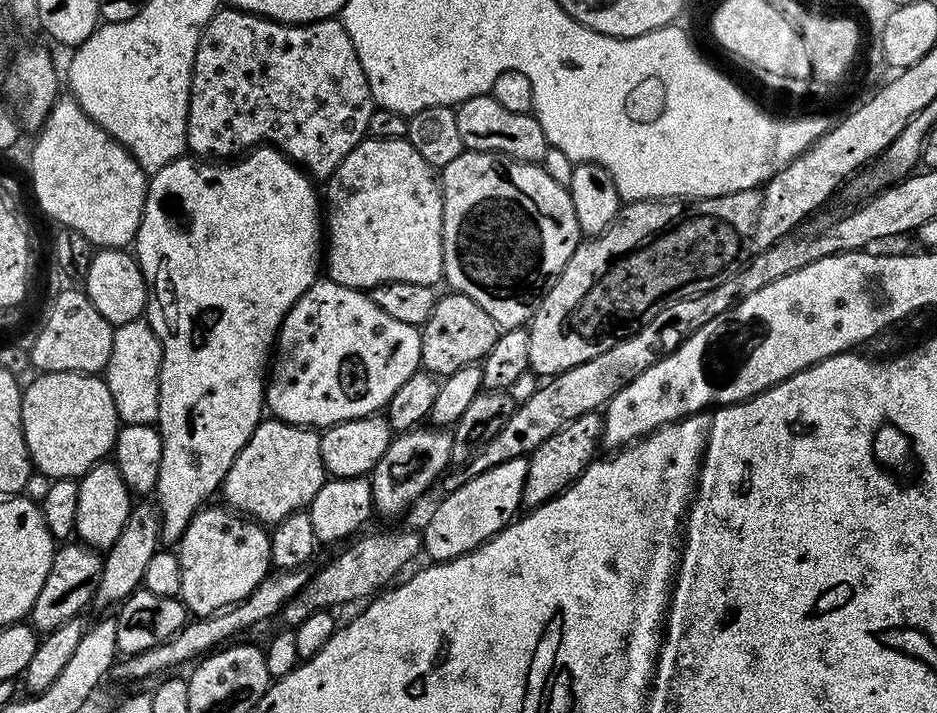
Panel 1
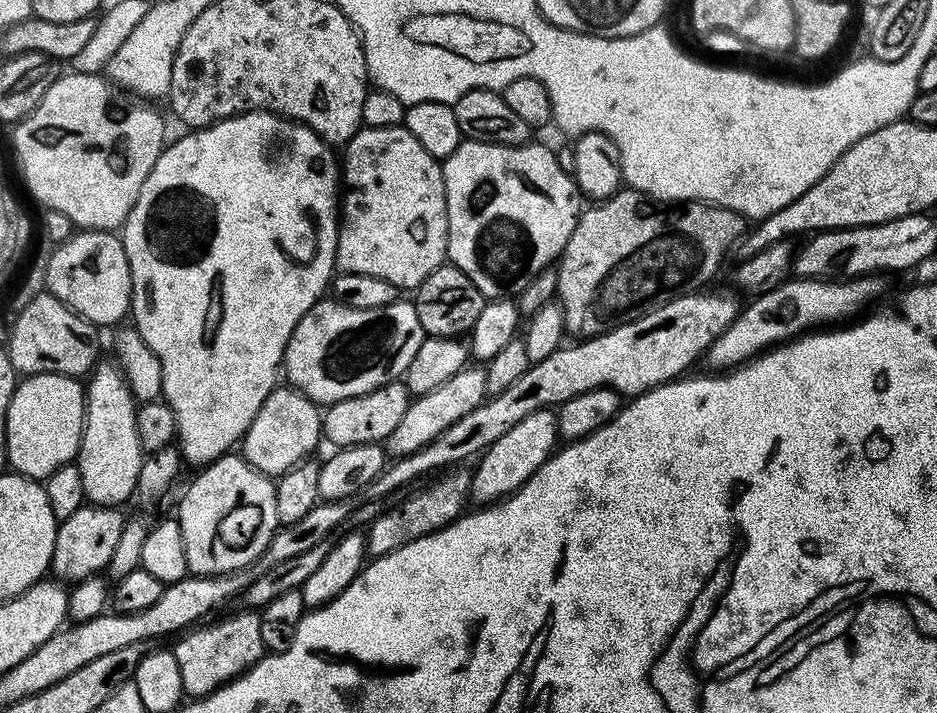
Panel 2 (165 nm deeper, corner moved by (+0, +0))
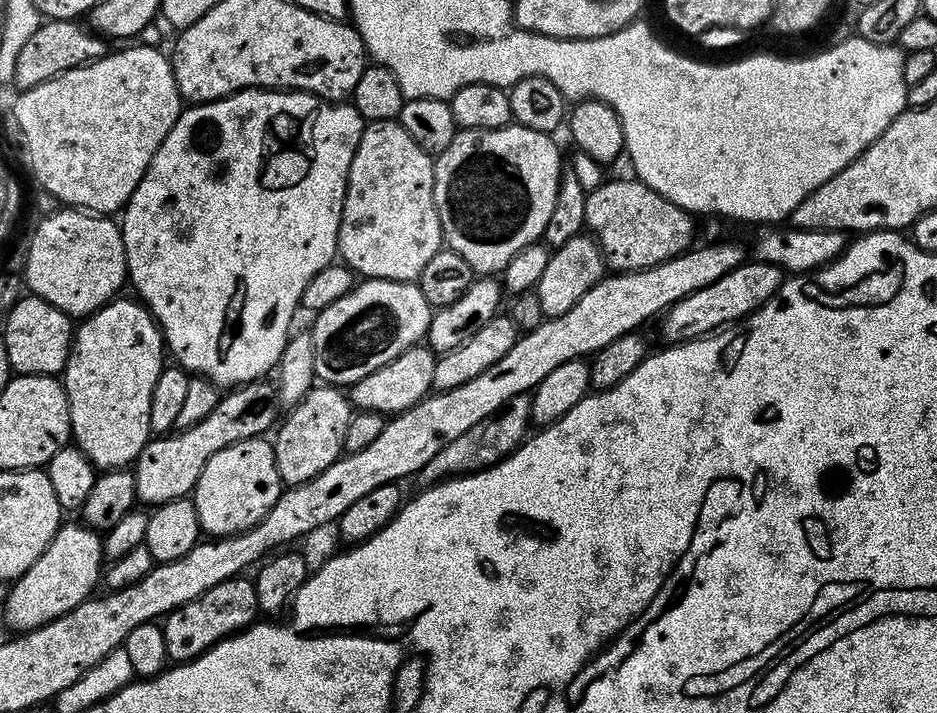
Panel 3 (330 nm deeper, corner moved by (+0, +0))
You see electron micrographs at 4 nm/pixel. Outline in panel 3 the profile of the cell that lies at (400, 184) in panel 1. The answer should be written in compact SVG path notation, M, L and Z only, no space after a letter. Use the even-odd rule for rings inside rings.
M374 120L365 127L348 171L348 189L340 215L338 256L353 272L374 280L419 281L422 269L442 248L438 210L434 206L433 157L396 120Z

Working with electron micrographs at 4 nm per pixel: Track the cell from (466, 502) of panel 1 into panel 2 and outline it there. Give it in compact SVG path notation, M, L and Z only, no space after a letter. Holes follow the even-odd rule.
M543 408L522 418L518 426L502 434L502 438L498 438L498 442L494 442L494 446L490 446L487 452L479 457L480 465L472 472L471 499L476 499L477 505L487 506L511 496L548 461L557 444L556 417L552 408Z

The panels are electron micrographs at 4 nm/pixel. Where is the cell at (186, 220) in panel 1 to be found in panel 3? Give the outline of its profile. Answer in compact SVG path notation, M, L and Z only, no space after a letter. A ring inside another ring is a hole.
M245 88L243 92L235 92L233 96L227 96L225 100L211 100L209 104L193 104L185 107L180 113L180 117L174 122L174 126L170 130L170 134L166 134L166 138L162 142L162 146L158 146L158 150L154 154L154 158L150 162L150 166L146 170L144 180L138 182L138 186L134 190L134 194L128 199L127 204L122 209L122 231L124 234L124 249L126 250L126 262L128 263L128 280L130 284L136 287L135 295L139 297L145 308L152 317L155 318L160 332L164 335L164 343L167 351L170 353L177 365L183 368L189 374L202 376L224 390L231 390L242 384L251 384L259 381L268 371L275 369L280 363L280 355L286 346L288 337L293 331L292 319L295 318L296 312L300 308L300 299L302 298L302 290L306 290L306 285L310 283L310 278L314 278L314 274L318 274L318 270L322 270L328 264L333 263L337 259L338 249L338 230L340 229L340 215L342 214L342 206L344 205L344 195L348 189L348 171L350 170L350 162L354 158L354 150L358 150L358 142L362 138L366 127L366 122L358 114L358 110L350 102L333 102L323 100L321 96L315 96L313 92L297 92L295 90L273 90L271 88Z

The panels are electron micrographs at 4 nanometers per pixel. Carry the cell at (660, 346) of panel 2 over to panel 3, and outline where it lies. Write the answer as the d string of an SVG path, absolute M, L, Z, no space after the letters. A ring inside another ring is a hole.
M749 259L739 264L730 274L722 274L718 282L710 282L710 286L702 286L702 290L694 290L684 300L672 305L663 313L659 321L660 332L669 345L683 344L685 340L695 340L698 336L709 335L725 326L731 326L745 316L751 316L757 308L762 307L774 293L784 285L786 273L784 269Z

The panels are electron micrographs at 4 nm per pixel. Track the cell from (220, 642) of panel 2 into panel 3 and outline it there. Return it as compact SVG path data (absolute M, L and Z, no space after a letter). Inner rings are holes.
M239 575L232 580L218 582L218 586L210 586L206 594L178 606L163 617L162 627L169 661L183 662L198 658L207 648L212 648L228 636L243 632L257 619L256 585L251 579L244 579L243 575Z

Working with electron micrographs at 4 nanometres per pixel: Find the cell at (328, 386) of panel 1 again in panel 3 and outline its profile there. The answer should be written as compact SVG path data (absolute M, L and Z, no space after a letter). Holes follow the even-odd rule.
M364 278L356 287L349 290L347 296L338 298L326 310L315 313L316 320L310 325L314 342L314 370L317 377L328 386L351 386L357 384L366 374L386 366L398 354L408 348L419 345L427 337L430 318L434 309L426 302L419 283L406 280L374 280Z

